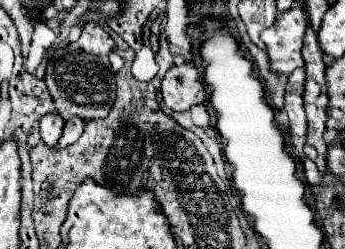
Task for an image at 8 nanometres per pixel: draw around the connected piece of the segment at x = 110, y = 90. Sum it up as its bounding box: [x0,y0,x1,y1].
[46,21,116,149]

